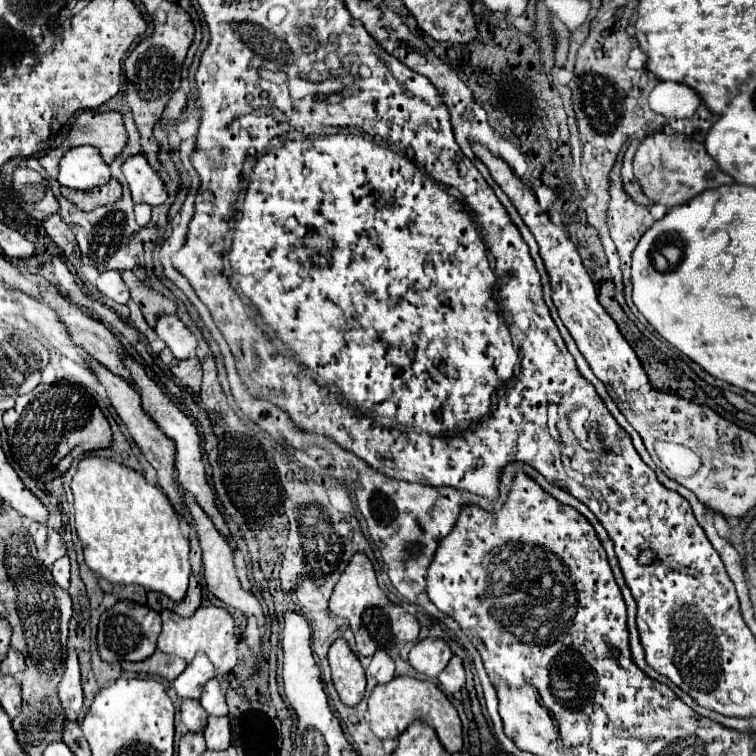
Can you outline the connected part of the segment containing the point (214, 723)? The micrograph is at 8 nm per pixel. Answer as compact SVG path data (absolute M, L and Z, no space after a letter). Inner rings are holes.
M211 716L203 734L205 734L205 742L207 742L207 748L209 750L213 750L213 752L227 750L231 746L229 718L227 716L221 716L221 718Z

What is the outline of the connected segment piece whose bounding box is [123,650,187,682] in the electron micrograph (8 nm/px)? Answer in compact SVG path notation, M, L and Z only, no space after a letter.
M155 652L153 656L149 656L147 660L141 662L125 662L123 668L129 672L137 672L137 674L155 674L161 676L169 682L175 680L183 670L185 670L187 663L182 658L177 656L167 656L163 652Z

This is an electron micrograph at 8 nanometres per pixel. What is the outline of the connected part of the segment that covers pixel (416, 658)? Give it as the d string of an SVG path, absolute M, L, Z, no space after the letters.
M425 638L417 642L409 652L409 664L419 674L425 674L429 680L435 680L439 672L445 670L451 658L453 658L451 648L439 638Z

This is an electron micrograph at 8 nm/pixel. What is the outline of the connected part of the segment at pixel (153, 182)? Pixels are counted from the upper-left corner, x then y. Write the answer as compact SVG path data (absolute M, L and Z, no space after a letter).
M141 154L129 156L123 162L121 170L127 178L135 204L145 202L149 206L159 206L167 200L167 192L165 192L161 178L157 176L157 172L147 164L147 160Z

